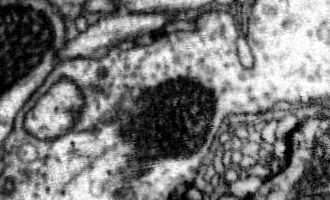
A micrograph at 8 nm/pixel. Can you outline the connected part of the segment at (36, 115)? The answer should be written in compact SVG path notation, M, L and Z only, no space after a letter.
M60 79L26 113L24 129L38 139L56 139L72 129L82 107L82 89L70 79Z

